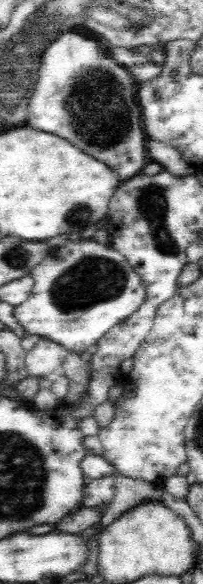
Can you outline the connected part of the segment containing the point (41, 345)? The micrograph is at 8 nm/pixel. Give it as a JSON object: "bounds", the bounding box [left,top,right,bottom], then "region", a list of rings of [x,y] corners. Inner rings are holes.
{"bounds":[25,338,69,377],"region":[[[41,338],[26,352],[25,368],[30,376],[52,377],[60,372],[69,351],[59,343]]]}

